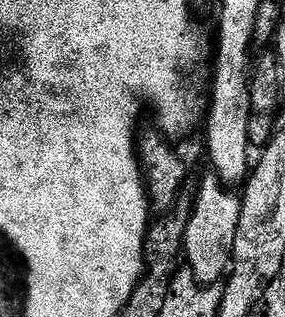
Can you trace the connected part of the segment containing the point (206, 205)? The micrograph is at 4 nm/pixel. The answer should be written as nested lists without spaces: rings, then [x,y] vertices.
[[[215,174],[208,175],[202,181],[201,188],[195,191],[191,221],[183,244],[183,259],[188,270],[192,271],[200,283],[217,285],[226,278],[233,262],[235,233],[239,229],[241,195],[232,186],[222,183]]]

